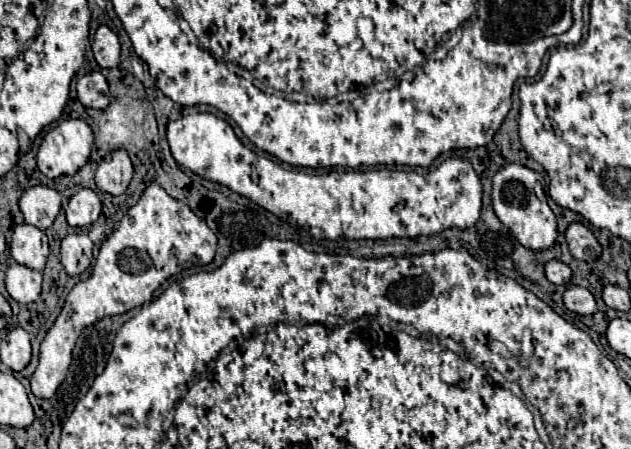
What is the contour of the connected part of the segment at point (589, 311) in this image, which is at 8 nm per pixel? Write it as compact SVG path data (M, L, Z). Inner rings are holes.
M568 286L564 294L564 304L570 312L576 312L580 316L592 316L598 310L596 300L590 294L590 290L582 286Z

